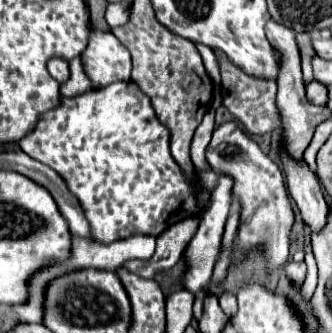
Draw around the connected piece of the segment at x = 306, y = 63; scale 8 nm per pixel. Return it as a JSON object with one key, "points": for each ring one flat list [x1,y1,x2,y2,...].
{"points":[[310,32,296,35,296,41,301,55,301,66,304,82,313,80,312,58,315,55,312,48,312,37]]}

